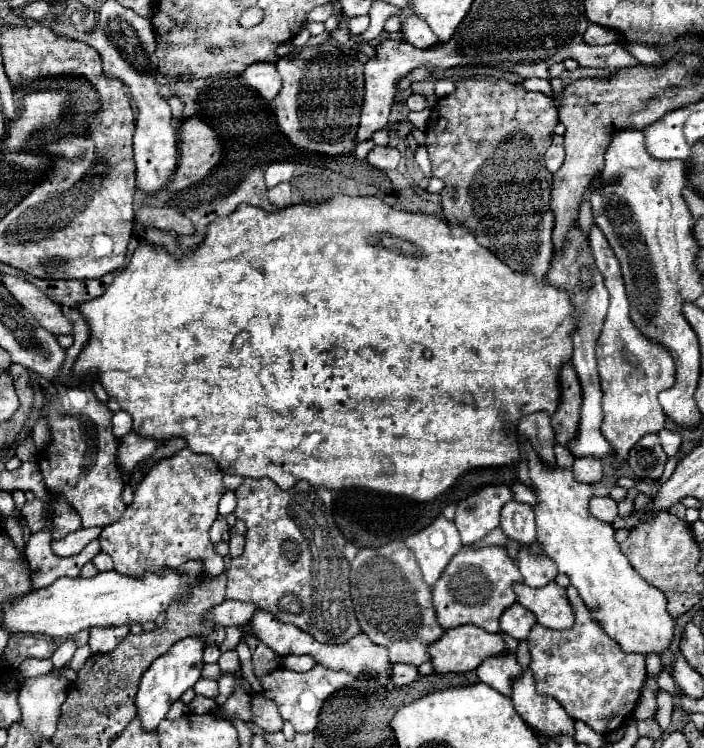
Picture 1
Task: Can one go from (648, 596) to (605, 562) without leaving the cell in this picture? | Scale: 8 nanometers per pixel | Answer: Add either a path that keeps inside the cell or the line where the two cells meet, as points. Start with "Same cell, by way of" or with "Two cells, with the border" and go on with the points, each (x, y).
Same cell, by way of (622, 584)

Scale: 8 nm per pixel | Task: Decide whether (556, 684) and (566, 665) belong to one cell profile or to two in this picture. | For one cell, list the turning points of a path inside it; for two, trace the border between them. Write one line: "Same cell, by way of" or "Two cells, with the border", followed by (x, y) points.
Same cell, by way of (560, 680)

